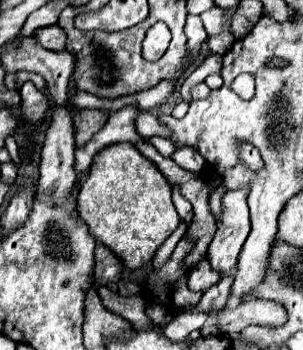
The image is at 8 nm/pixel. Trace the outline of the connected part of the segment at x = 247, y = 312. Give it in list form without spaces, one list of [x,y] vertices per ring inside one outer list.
[[[251,299],[235,309],[223,309],[217,313],[215,325],[223,333],[239,333],[247,325],[283,325],[287,321],[287,311],[279,307],[277,303],[265,301],[265,299]]]

